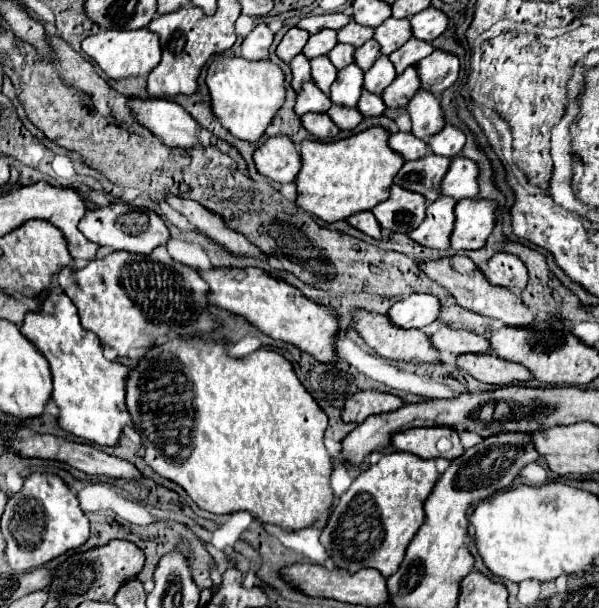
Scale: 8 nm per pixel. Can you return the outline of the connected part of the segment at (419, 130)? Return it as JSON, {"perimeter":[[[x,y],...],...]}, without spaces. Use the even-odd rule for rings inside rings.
{"perimeter":[[[428,90],[416,92],[416,96],[408,104],[408,114],[412,118],[412,134],[422,140],[432,138],[436,132],[440,132],[440,128],[446,126],[440,98]]]}

